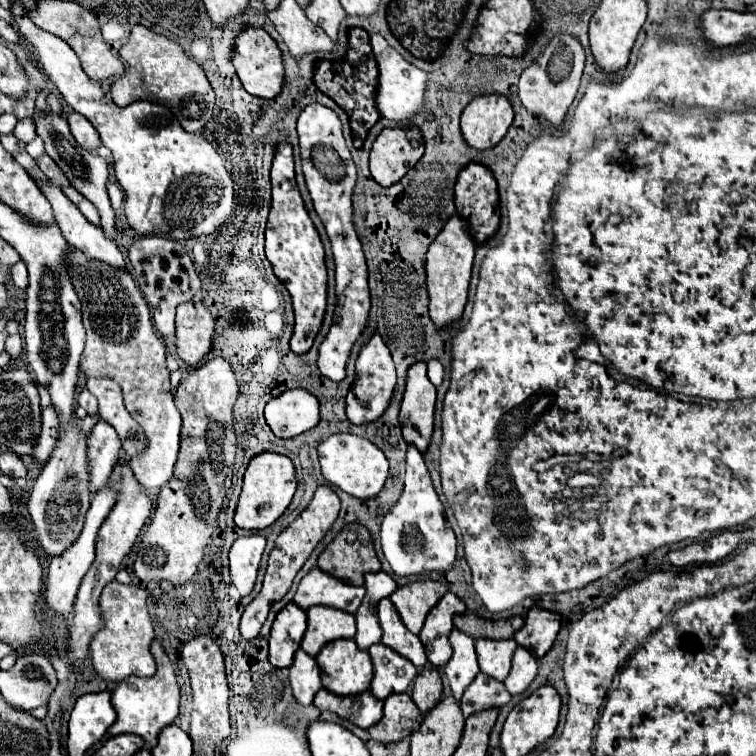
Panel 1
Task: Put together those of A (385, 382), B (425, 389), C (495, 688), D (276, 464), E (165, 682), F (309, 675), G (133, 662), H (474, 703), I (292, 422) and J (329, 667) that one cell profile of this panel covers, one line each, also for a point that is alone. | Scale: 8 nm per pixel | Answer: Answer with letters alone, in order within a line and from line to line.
A
B
C H
D
E
F
G
I
J

